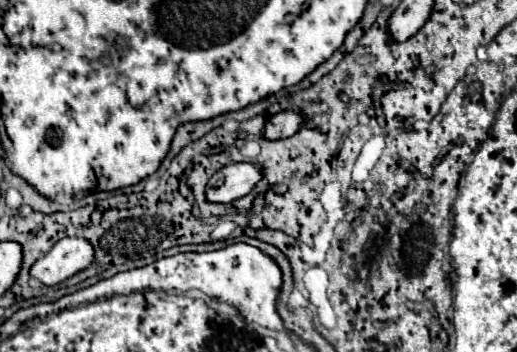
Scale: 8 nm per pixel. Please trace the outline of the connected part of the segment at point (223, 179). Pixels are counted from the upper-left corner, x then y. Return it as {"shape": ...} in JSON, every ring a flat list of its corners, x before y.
{"shape":[[252,163,226,165,208,181,206,199,210,203,232,203,250,193,260,177,260,169]]}

